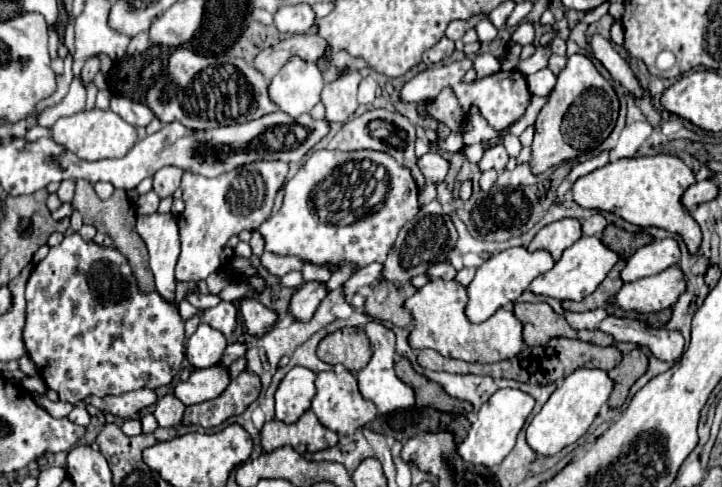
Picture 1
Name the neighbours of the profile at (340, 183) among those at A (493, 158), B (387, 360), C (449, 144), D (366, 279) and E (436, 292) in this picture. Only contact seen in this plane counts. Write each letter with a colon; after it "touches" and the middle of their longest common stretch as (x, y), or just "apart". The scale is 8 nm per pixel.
A: apart
B: apart
C: apart
D: touches (370, 263)
E: apart

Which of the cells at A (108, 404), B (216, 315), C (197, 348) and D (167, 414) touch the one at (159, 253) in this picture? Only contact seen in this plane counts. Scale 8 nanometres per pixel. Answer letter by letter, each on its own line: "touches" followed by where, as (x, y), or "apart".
A: apart
B: apart
C: apart
D: apart

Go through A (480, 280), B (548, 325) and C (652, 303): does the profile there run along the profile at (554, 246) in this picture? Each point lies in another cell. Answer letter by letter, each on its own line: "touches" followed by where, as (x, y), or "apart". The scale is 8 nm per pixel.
A: touches (542, 249)
B: apart
C: apart

